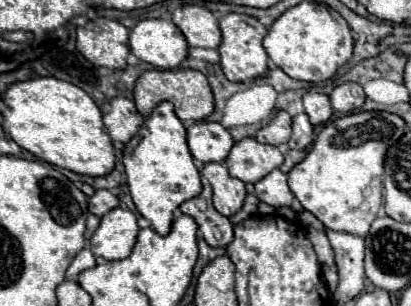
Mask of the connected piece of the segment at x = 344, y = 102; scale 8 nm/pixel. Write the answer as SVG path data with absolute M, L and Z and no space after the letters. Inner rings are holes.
M343 82L339 84L333 92L331 92L331 106L337 110L337 112L353 112L353 110L359 110L365 102L365 92L363 92L363 86L359 86L357 82Z

